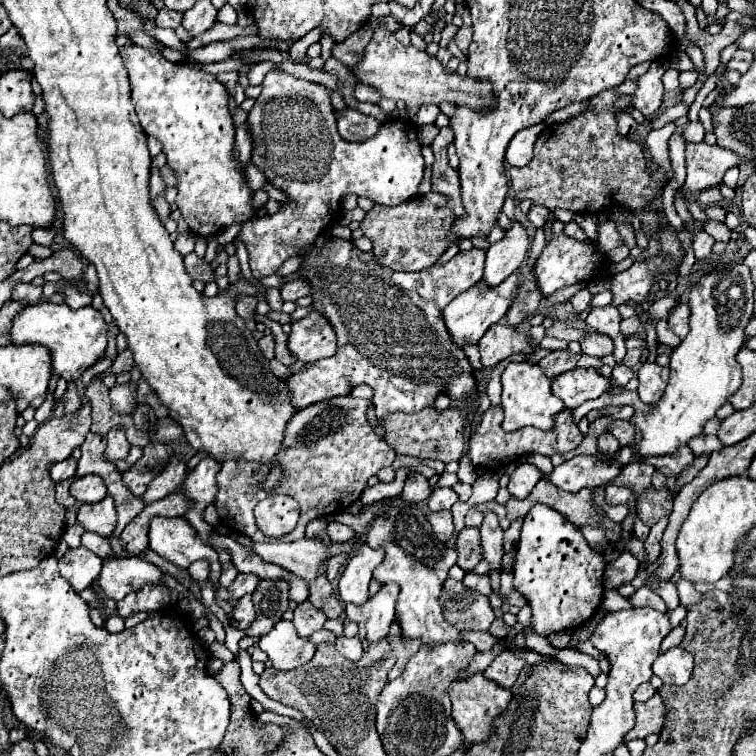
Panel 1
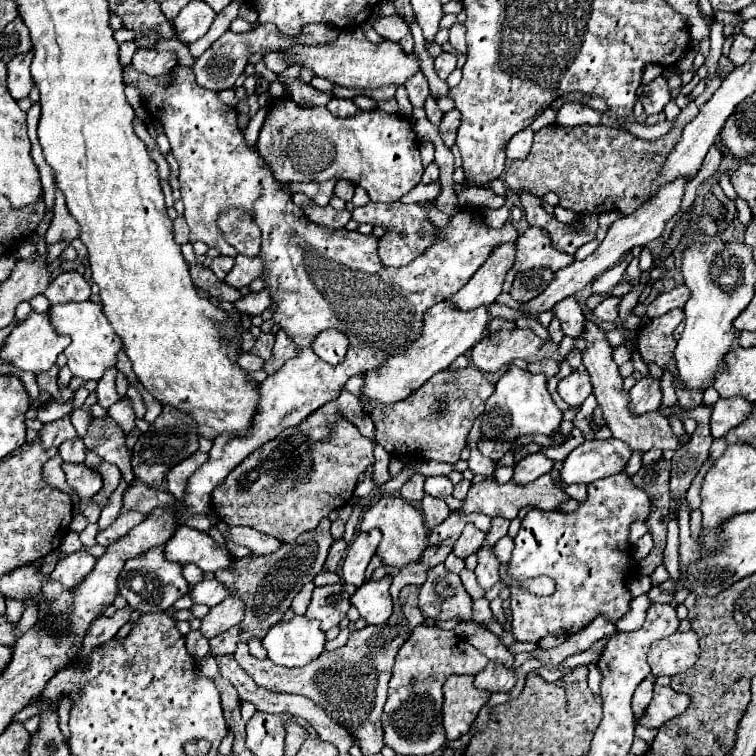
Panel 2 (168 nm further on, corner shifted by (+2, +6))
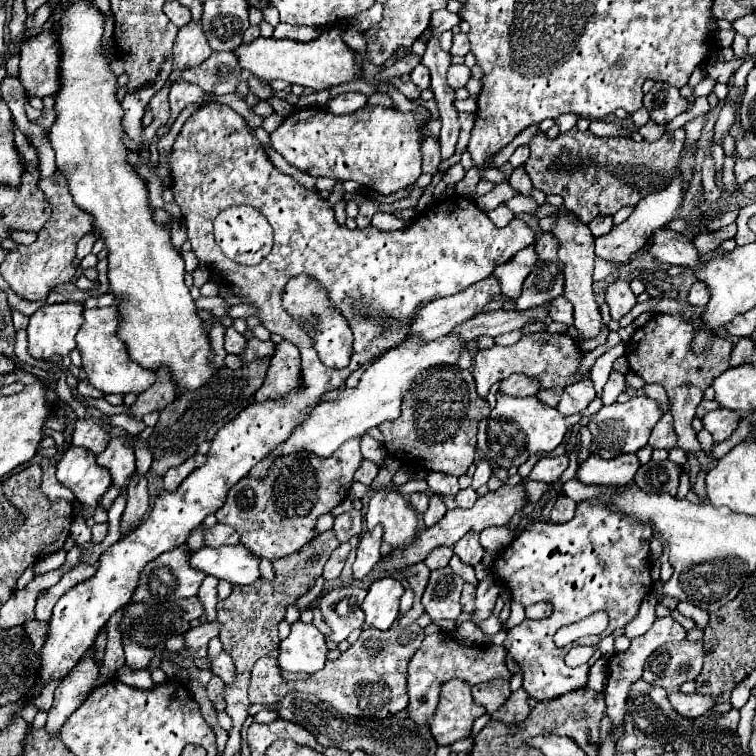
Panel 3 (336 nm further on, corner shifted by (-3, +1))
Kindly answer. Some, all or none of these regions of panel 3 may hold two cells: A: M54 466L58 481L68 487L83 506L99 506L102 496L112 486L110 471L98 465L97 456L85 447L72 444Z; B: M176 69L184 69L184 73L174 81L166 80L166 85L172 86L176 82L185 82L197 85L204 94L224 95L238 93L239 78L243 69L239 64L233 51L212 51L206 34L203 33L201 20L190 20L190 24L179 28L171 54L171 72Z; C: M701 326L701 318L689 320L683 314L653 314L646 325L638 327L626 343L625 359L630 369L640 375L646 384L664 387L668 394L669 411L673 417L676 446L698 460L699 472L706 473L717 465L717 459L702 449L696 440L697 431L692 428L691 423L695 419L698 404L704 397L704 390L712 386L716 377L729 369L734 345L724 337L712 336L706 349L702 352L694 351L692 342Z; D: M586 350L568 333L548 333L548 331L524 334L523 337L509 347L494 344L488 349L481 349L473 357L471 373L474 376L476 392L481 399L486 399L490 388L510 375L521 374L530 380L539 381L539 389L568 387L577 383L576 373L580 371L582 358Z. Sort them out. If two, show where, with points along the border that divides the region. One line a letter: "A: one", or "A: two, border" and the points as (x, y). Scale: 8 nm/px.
A: one
B: two, border (213, 51), (197, 67), (185, 70)
C: one
D: one

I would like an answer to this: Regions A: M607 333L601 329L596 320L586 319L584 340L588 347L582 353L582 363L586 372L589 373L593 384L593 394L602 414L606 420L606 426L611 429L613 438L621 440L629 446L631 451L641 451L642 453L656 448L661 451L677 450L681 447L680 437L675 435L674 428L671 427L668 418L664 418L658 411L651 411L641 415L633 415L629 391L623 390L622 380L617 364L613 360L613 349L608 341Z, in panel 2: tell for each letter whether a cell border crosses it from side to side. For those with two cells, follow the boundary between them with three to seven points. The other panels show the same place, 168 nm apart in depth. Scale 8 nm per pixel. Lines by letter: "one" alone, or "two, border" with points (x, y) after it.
A: one

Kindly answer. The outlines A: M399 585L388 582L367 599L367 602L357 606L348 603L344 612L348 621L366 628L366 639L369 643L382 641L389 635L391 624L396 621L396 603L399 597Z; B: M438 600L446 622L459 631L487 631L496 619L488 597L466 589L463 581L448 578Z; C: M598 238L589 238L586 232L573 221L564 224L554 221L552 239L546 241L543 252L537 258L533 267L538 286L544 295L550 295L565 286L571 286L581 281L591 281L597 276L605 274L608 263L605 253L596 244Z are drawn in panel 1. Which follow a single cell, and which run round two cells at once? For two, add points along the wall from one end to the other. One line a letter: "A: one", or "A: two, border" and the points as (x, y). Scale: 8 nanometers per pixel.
A: one
B: one
C: two, border (564, 224), (563, 232), (565, 234), (574, 239), (581, 241), (591, 240), (595, 243)

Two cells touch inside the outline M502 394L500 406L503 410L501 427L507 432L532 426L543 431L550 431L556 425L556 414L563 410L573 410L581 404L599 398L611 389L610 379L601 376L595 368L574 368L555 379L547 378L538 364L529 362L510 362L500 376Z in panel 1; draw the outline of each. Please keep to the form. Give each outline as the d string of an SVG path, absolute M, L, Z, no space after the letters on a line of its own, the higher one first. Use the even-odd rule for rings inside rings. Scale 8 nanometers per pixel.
M510 362L500 376L502 394L500 406L503 410L501 427L507 432L532 426L543 431L550 431L556 425L556 414L566 410L561 399L553 395L552 379L547 378L538 364L529 362Z
M574 368L552 379L553 395L561 399L566 409L573 410L581 404L599 398L611 389L610 379L601 376L595 368Z

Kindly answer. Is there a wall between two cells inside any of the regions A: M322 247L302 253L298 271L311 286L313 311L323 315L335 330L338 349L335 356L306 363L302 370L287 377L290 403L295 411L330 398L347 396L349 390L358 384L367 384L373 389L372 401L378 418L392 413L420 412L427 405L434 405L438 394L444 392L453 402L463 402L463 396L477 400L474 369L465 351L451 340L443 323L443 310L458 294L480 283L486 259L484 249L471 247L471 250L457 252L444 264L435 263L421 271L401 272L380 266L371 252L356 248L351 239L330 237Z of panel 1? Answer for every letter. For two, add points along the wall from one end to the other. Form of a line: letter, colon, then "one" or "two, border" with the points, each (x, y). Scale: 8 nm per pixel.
A: one

